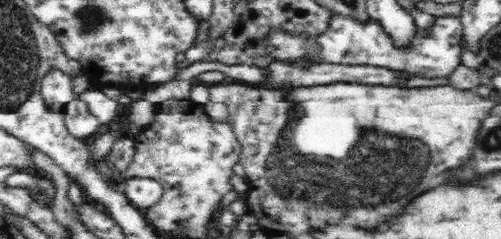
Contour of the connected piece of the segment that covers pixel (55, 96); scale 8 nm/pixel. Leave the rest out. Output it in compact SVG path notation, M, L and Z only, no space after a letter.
M51 68L41 80L41 94L53 111L65 112L65 106L76 98L71 85L72 79L63 70Z

